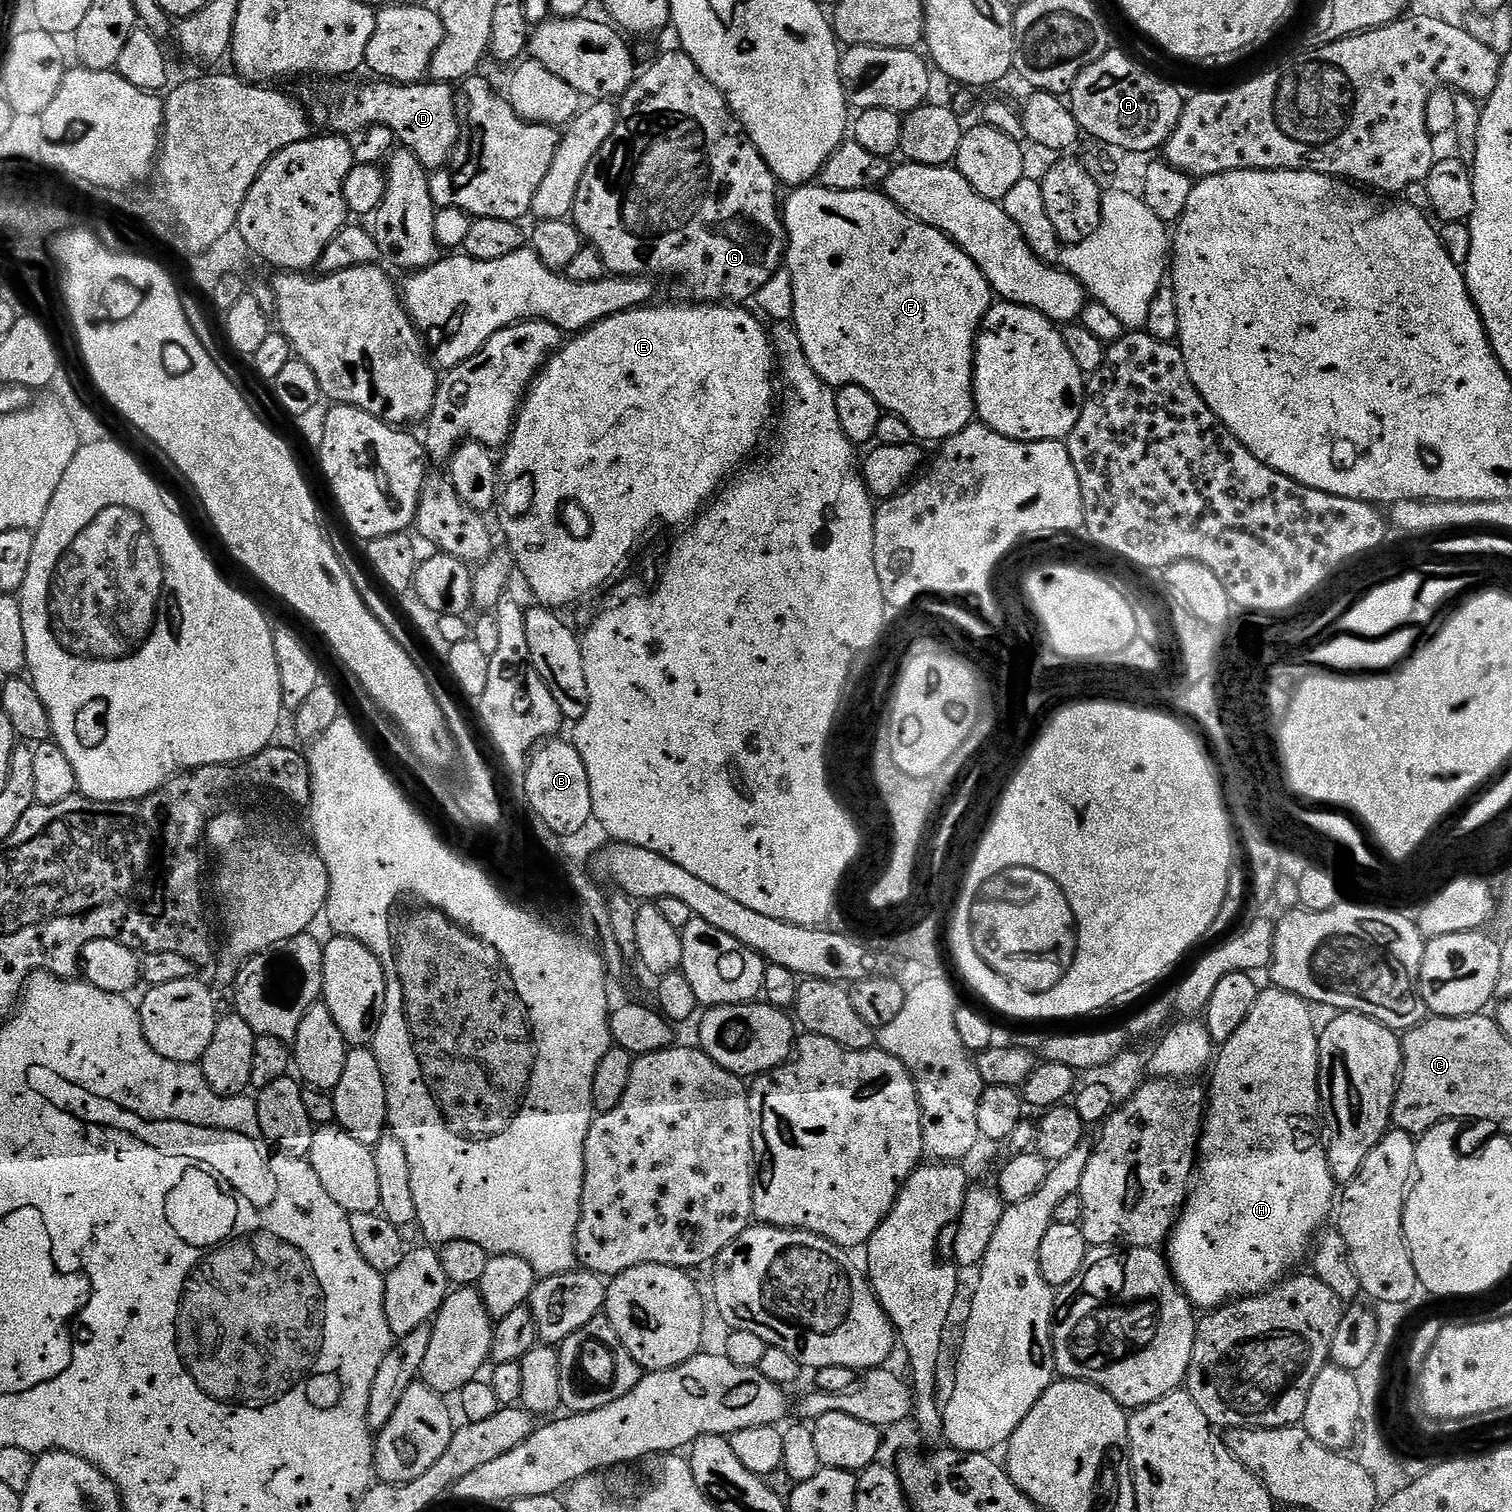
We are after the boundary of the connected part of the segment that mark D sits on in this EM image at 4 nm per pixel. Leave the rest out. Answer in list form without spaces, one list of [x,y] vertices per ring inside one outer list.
[[[372,82],[376,84],[348,84],[345,88],[324,88],[316,96],[316,101],[310,104],[310,120],[313,125],[319,126],[321,124],[321,129],[328,130],[331,129],[333,133],[336,134],[352,134],[348,132],[356,132],[356,134],[363,133],[371,125],[381,124],[384,127],[389,127],[393,132],[395,139],[399,141],[403,147],[408,148],[415,156],[420,160],[420,165],[429,170],[440,170],[445,167],[444,164],[452,156],[452,151],[456,148],[456,139],[460,136],[460,128],[462,132],[462,121],[459,116],[456,115],[456,92],[454,91],[453,85],[451,84],[441,84],[439,82],[421,82],[418,84],[394,84],[391,82]]]

